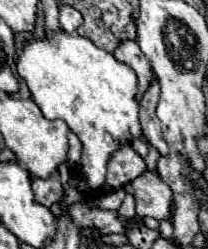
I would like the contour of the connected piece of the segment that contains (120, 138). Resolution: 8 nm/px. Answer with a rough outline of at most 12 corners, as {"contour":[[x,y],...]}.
{"contour":[[89,39],[29,43],[17,73],[81,139],[81,203],[143,137],[135,71]]}

